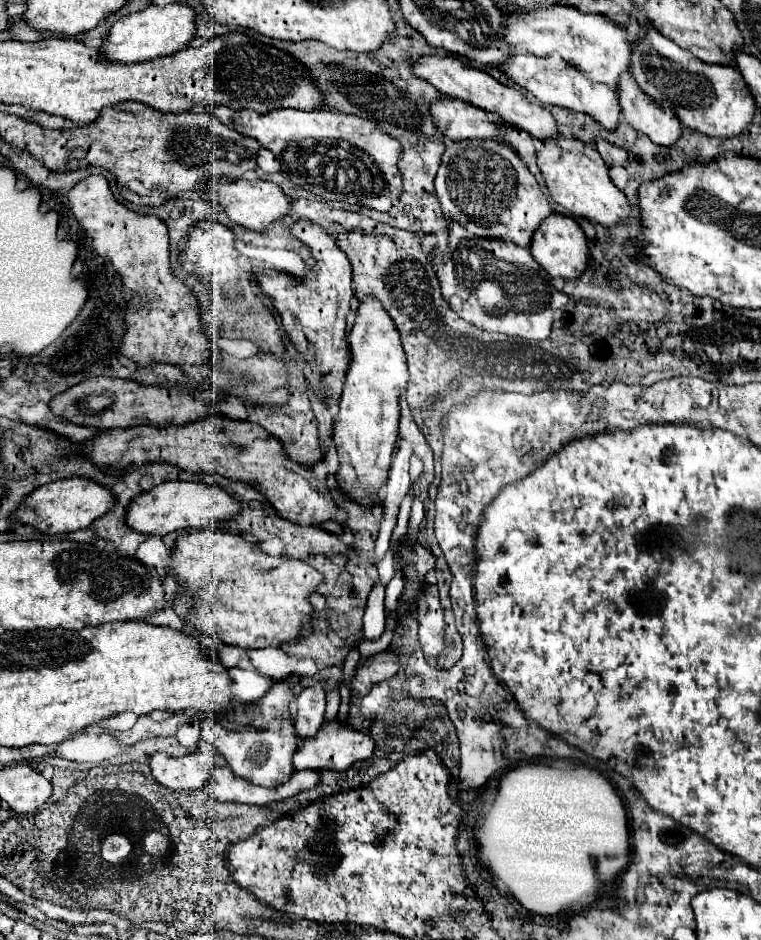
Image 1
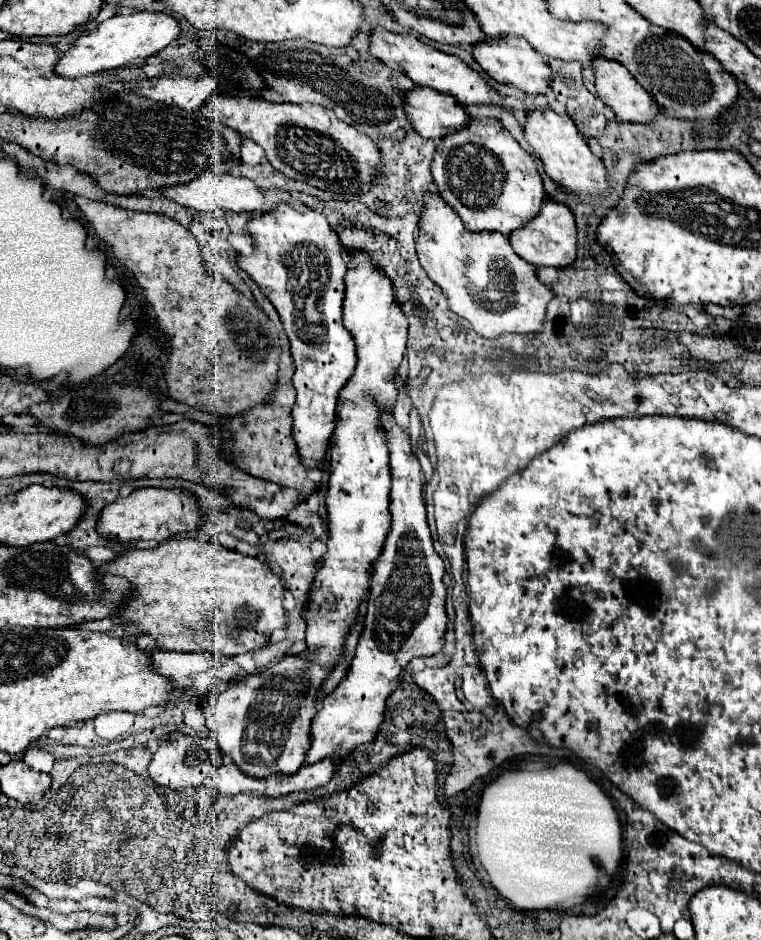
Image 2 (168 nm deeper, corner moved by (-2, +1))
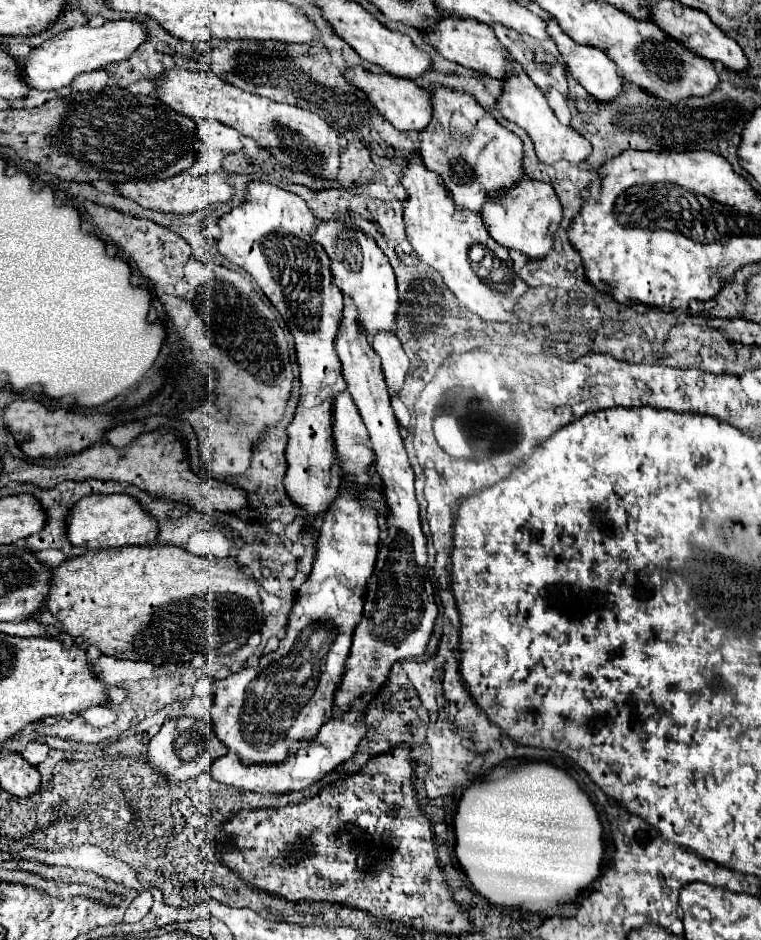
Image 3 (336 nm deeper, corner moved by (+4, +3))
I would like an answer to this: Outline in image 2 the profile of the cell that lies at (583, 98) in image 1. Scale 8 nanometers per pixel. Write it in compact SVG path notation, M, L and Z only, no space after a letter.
M503 37L503 39L483 41L481 45L475 45L473 57L487 71L487 75L499 83L505 83L505 85L511 83L513 87L517 87L525 93L531 93L531 95L545 95L551 91L551 81L555 75L553 69L549 67L545 57L541 53L533 51L533 47L527 41L523 41L521 37Z

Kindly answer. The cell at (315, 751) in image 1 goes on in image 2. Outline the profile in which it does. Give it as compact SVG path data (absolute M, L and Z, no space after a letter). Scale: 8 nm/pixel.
M385 413L381 417L381 425L385 425L385 433L387 433L387 441L389 441L387 445L389 445L389 453L391 453L391 481L393 481L391 505L389 505L389 511L393 515L391 533L385 539L381 557L373 565L375 575L373 575L373 583L371 583L373 587L371 587L371 597L369 597L367 615L365 615L365 629L363 629L363 635L359 637L357 653L351 661L347 677L345 677L345 681L341 681L337 685L337 689L331 695L325 697L323 709L313 719L311 747L305 757L305 763L309 763L309 765L323 761L323 759L331 759L331 761L347 759L359 745L373 743L373 739L377 737L379 725L383 723L383 717L385 717L385 699L401 683L401 673L405 671L407 663L415 657L435 655L443 647L443 635L445 635L445 627L447 627L445 583L443 583L445 565L443 565L441 557L437 555L437 551L433 549L429 525L425 519L425 503L423 503L423 495L421 495L423 471L421 471L417 457L411 453L407 433L401 431L401 427L397 427L391 413Z

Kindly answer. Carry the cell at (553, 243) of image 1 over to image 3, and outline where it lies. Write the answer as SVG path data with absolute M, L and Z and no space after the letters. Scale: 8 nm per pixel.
M523 177L511 191L487 199L481 215L489 235L507 249L519 249L531 259L541 259L551 253L553 235L561 221L561 203L549 183L541 183L529 177Z

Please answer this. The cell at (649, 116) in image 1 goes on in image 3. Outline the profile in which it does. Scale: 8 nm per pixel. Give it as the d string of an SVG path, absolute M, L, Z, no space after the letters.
M547 17L547 35L551 35L551 39L555 41L559 53L563 55L563 59L565 59L569 71L571 71L571 75L573 75L593 97L597 97L599 101L611 101L611 99L615 99L617 95L623 93L623 79L619 77L615 63L611 63L611 59L609 59L603 51L599 51L599 49L595 49L595 47L587 47L587 45L575 43L569 35L565 35L565 33L561 31L559 23L557 23L555 19L551 19L551 17Z

